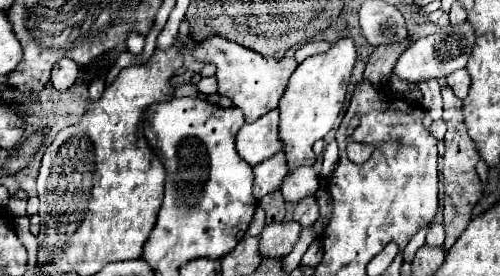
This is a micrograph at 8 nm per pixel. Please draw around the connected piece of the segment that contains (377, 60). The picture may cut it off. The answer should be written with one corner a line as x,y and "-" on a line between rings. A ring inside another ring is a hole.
411,35
407,37
407,41
399,43
399,45
385,45
385,47
377,47
365,67
365,79
373,81
377,87
381,83
381,75
385,75
385,69
393,69
399,55
409,47
411,43

